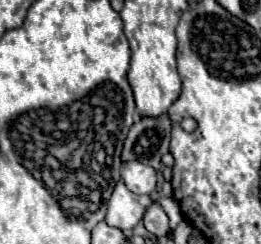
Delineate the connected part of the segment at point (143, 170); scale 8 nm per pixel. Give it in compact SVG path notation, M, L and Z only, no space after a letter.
M138 161L124 163L122 179L132 193L150 195L156 189L156 171L150 165L144 165L144 163L138 163Z

